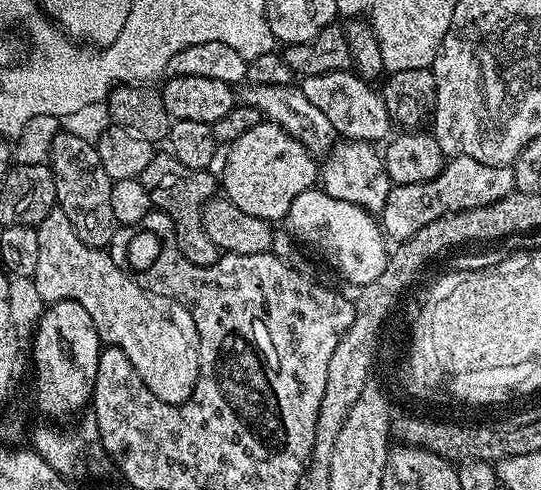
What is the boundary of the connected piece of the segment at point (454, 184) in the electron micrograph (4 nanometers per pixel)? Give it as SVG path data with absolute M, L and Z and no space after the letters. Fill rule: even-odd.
M464 156L451 157L443 170L425 184L398 184L390 190L386 206L378 214L378 223L392 242L408 240L426 222L451 212L461 212L474 206L486 206L506 198L515 189L515 170L512 166L487 165Z

